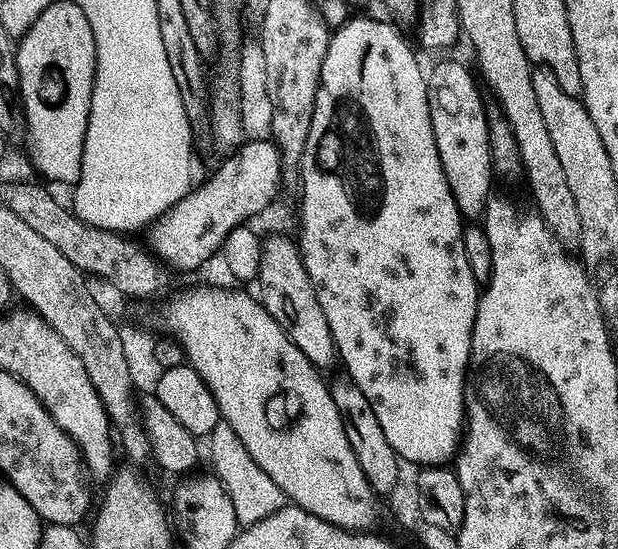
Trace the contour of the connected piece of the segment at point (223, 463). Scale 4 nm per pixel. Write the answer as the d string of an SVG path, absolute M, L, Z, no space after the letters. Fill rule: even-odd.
M224 420L218 422L214 431L208 434L206 444L212 456L211 472L222 483L222 487L226 487L226 495L230 495L237 526L258 523L285 505L286 498L282 489L270 479L270 475L266 475L266 471L262 471L262 467L258 467L258 463L254 463L254 459L250 459L250 451L246 451L242 439L234 435L234 427L230 427L230 423Z

